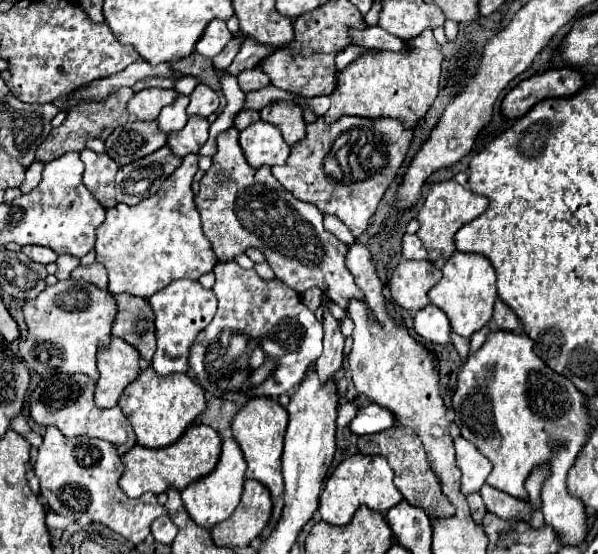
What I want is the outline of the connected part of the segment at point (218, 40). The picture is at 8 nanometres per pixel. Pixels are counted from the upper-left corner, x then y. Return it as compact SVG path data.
M213 19L213 21L209 21L209 25L205 27L201 39L197 41L195 51L211 59L211 57L215 57L215 55L229 43L231 37L233 37L233 35L231 35L231 31L225 27L225 21Z

